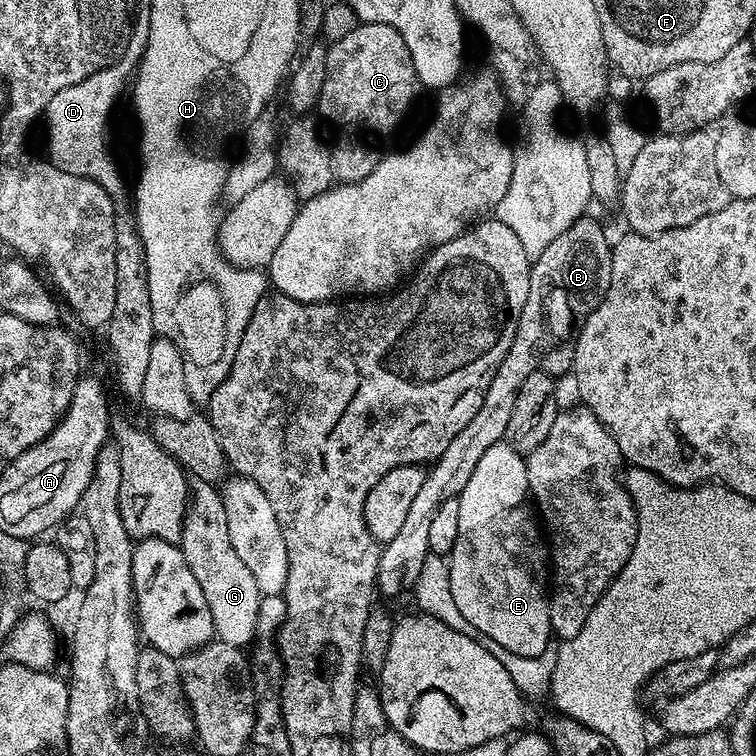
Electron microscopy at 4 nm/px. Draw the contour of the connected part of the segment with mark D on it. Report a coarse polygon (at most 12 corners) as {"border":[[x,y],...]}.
{"border":[[115,62],[66,86],[42,115],[47,159],[116,180],[108,115],[137,65]]}

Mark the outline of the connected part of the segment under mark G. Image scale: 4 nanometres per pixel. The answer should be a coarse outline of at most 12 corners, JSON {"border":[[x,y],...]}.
{"border":[[196,480],[178,547],[225,644],[253,643],[261,594],[217,485]]}

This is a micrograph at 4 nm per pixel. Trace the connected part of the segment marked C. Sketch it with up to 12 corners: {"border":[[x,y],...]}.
{"border":[[402,34],[328,45],[318,112],[392,132],[422,85]]}

